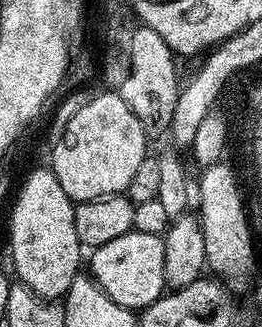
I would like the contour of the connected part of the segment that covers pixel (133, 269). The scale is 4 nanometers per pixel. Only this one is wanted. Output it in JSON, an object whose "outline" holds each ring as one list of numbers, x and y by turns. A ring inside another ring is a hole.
{"outline":[[134,231,119,235,119,239,111,239,111,243,103,243,88,254,87,269,98,287,111,299,115,299,119,307,140,311,155,303,155,299,159,299,166,292,164,246,164,240,155,234]]}

